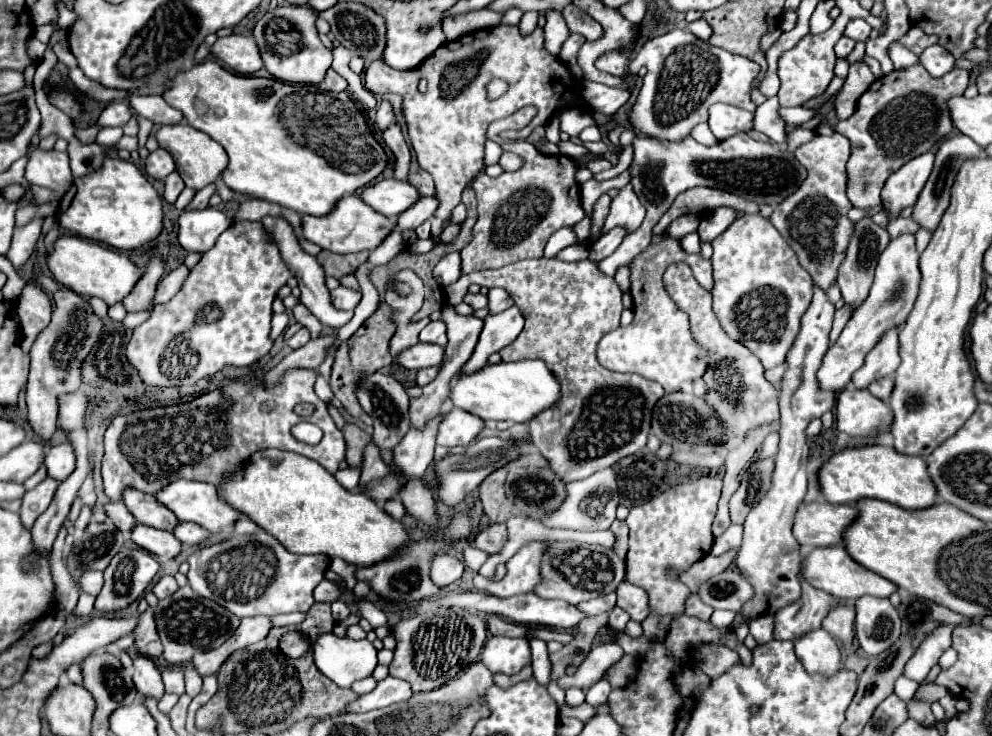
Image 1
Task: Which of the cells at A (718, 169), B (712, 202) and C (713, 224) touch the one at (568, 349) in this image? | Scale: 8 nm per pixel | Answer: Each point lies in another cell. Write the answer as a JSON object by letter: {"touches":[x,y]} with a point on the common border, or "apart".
{"A":{"touches":[603,272]},"B":"apart","C":"apart"}

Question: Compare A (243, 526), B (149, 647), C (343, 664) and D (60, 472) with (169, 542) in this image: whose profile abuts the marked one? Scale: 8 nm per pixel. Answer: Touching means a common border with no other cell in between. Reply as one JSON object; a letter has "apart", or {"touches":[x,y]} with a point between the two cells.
{"A":"apart","B":"apart","C":"apart","D":"apart"}

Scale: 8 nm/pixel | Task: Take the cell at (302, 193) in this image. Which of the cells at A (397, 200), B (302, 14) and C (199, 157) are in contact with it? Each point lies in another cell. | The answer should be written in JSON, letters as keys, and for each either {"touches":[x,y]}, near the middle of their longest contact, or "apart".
{"A":{"touches":[366,186]},"B":{"touches":[305,83]},"C":{"touches":[214,141]}}

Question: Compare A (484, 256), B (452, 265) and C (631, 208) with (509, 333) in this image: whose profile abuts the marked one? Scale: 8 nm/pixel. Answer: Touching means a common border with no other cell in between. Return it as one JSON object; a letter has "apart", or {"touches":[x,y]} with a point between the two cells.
{"A":"apart","B":"apart","C":"apart"}

